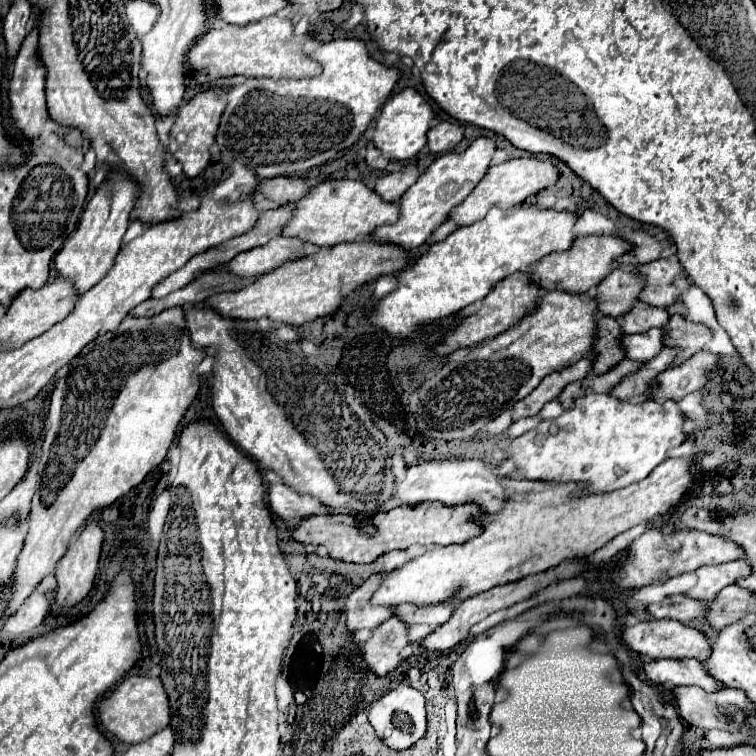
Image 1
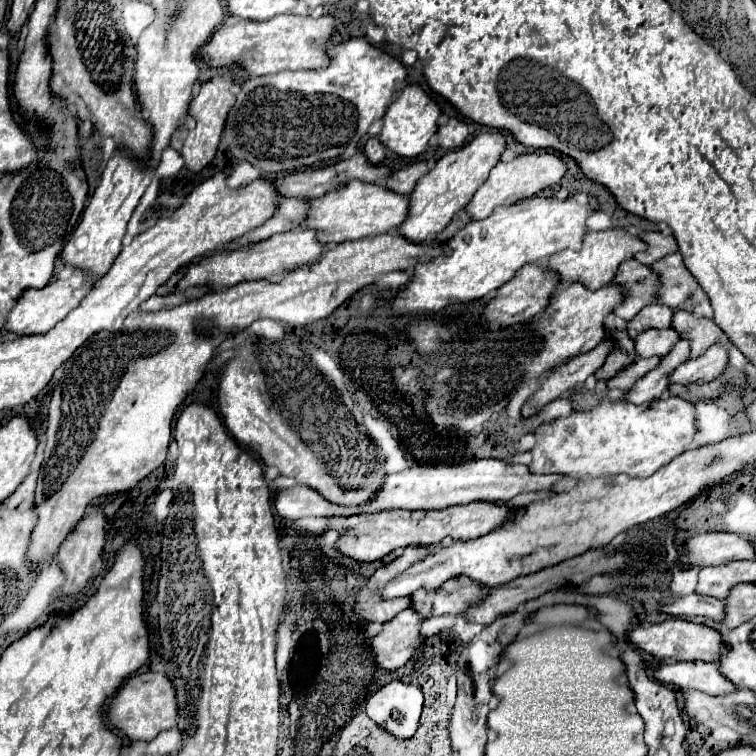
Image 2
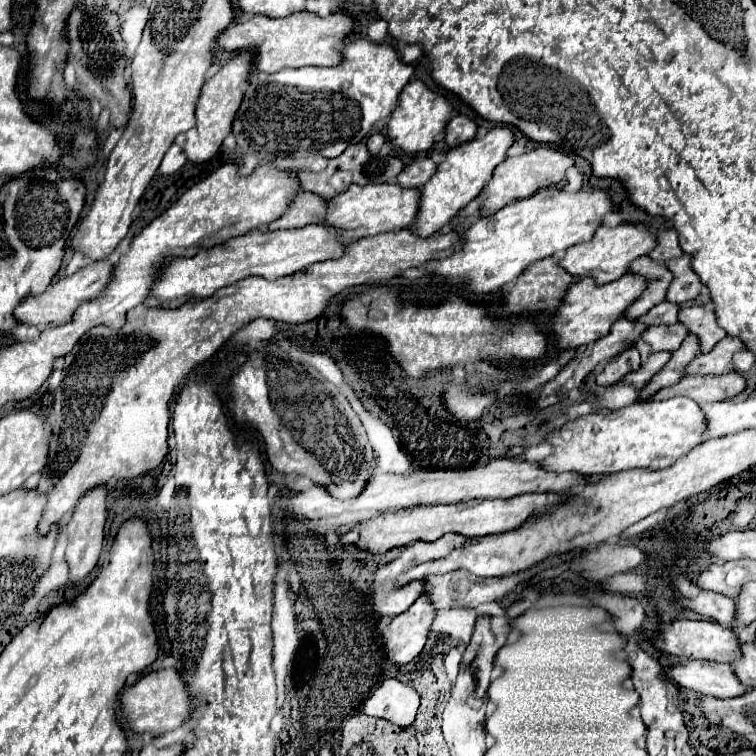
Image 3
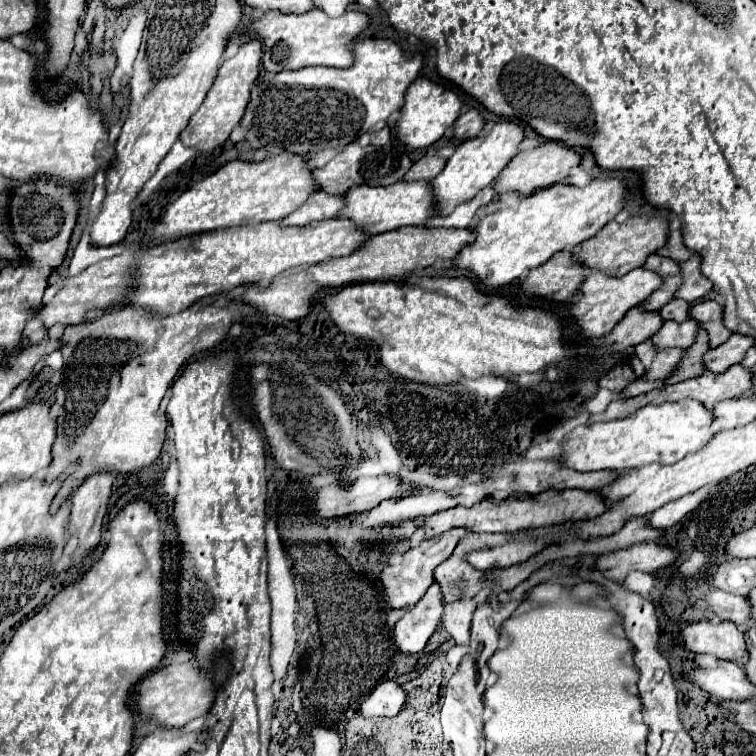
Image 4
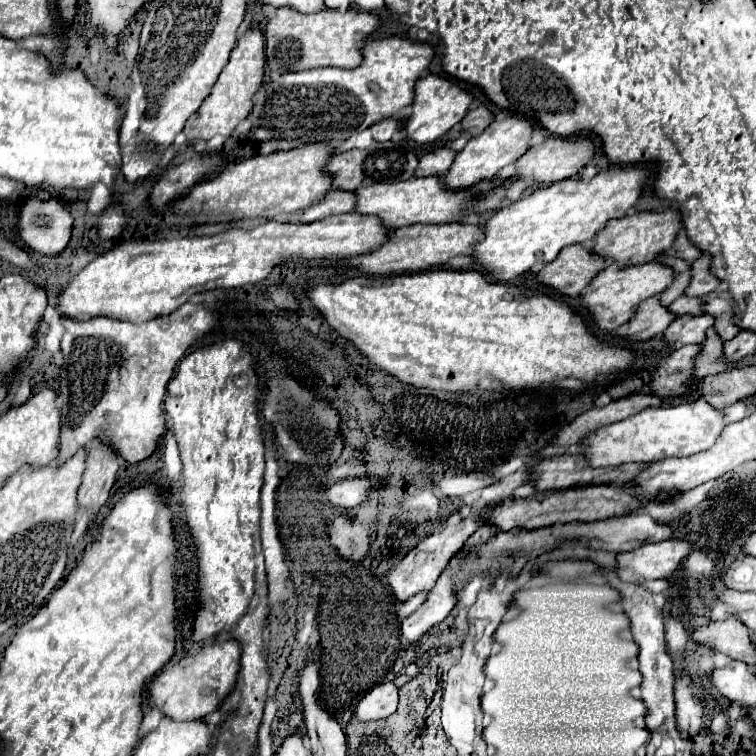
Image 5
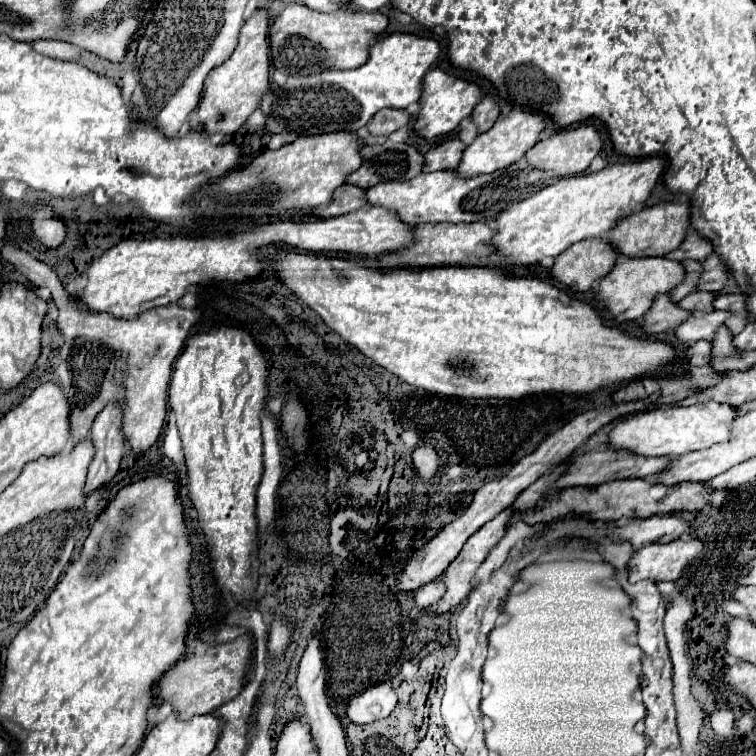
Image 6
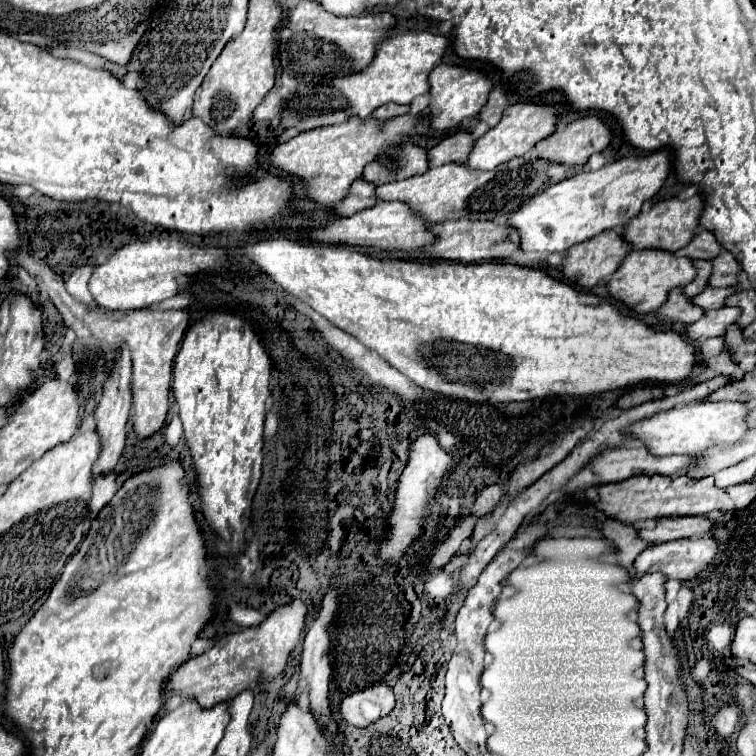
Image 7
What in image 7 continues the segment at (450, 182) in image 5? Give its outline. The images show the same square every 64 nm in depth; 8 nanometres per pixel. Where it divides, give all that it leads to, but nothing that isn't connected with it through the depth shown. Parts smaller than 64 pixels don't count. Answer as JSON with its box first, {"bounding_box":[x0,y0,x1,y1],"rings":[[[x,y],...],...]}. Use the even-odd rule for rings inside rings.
{"bounding_box":[466,104,558,170],"rings":[[[514,104],[514,106],[508,106],[502,112],[500,122],[474,142],[474,148],[468,156],[466,166],[472,170],[494,170],[498,164],[504,164],[512,158],[524,156],[528,150],[532,150],[536,146],[536,142],[540,142],[550,132],[554,132],[556,118],[558,118],[556,106],[552,106],[552,104]]]}

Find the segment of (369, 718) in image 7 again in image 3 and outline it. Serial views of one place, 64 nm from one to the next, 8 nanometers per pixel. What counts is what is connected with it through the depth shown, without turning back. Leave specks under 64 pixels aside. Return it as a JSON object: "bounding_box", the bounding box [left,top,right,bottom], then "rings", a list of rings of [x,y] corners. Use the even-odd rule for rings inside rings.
{"bounding_box":[364,678,420,728],"rings":[[[396,678],[386,680],[364,704],[364,712],[368,716],[384,718],[396,726],[408,728],[418,712],[420,694],[408,686],[398,682]]]}

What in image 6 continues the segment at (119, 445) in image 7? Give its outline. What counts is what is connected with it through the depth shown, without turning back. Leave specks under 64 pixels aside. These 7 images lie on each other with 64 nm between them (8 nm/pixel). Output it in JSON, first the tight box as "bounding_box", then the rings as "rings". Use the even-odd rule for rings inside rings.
{"bounding_box":[84,404,124,496],"rings":[[[108,404],[94,420],[90,440],[94,444],[94,456],[88,466],[88,476],[84,484],[84,496],[106,488],[116,476],[124,452],[124,436],[120,424],[120,408]]]}

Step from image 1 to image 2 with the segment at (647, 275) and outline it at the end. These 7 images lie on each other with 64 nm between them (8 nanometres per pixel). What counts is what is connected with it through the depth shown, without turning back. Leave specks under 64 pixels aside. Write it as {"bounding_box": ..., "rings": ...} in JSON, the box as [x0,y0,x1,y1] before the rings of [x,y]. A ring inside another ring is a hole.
{"bounding_box":[652,252,698,308],"rings":[[[678,252],[672,256],[666,256],[664,260],[658,260],[656,264],[652,264],[652,268],[656,268],[660,276],[664,276],[664,284],[660,284],[658,304],[678,308],[698,288],[698,282],[690,276]]]}

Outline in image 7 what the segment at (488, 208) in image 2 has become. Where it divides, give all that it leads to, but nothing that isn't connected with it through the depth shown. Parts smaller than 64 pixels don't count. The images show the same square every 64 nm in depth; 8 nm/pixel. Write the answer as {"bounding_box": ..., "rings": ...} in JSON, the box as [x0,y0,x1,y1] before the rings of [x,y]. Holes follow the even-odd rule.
{"bounding_box":[536,116,610,166],"rings":[[[584,116],[540,140],[536,156],[554,164],[584,166],[594,152],[610,144],[610,128],[596,116]]]}

